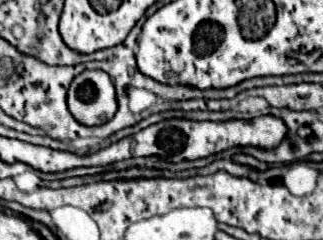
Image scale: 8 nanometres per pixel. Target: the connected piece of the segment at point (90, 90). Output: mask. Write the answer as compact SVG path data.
M85 70L69 86L67 106L73 118L85 126L99 126L117 112L115 88L103 70Z

